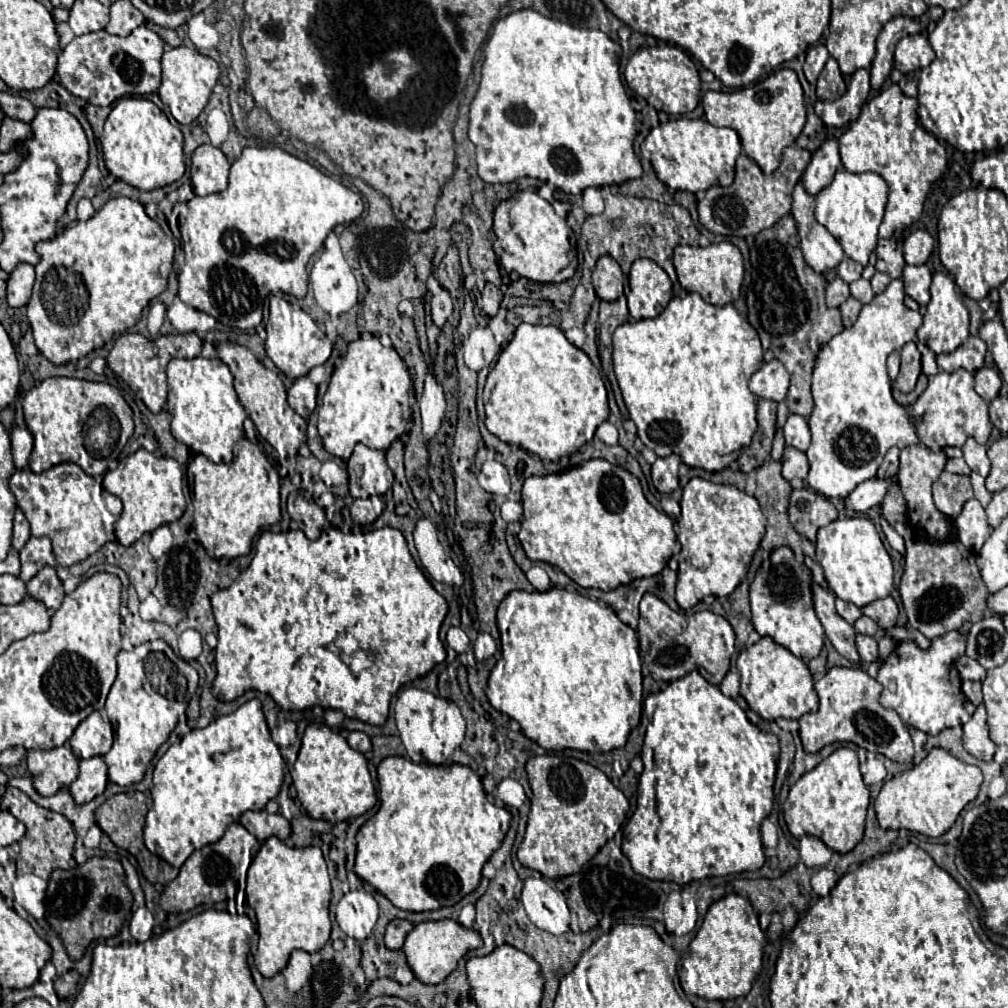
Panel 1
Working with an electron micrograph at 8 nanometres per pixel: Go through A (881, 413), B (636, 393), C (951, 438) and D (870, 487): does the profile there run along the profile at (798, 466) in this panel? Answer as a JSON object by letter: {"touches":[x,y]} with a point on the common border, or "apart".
{"A":{"touches":[809,466]},"B":"apart","C":"apart","D":"apart"}

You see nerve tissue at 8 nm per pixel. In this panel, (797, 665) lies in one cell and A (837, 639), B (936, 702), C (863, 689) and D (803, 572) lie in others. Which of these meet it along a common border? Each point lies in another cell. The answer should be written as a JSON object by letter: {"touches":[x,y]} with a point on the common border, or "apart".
{"A":"apart","B":"apart","C":{"touches":[817,699]},"D":{"touches":[784,647]}}

